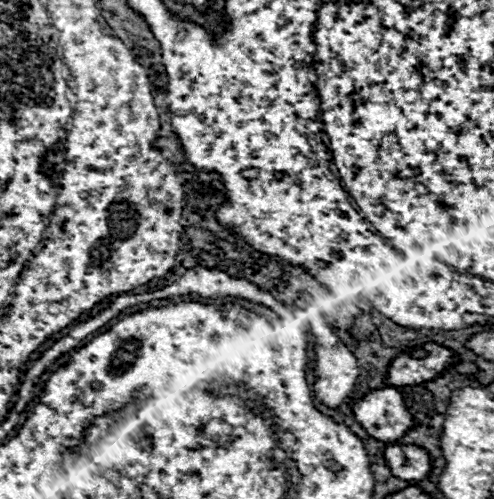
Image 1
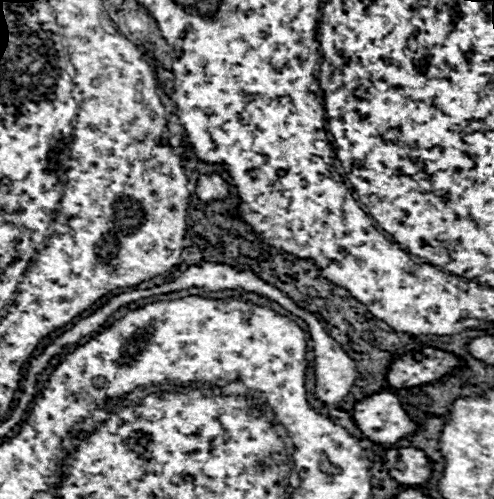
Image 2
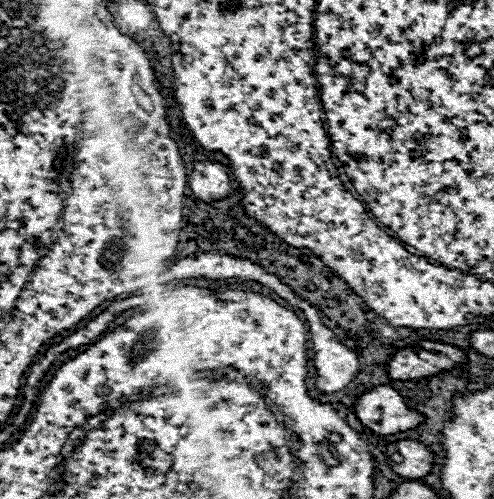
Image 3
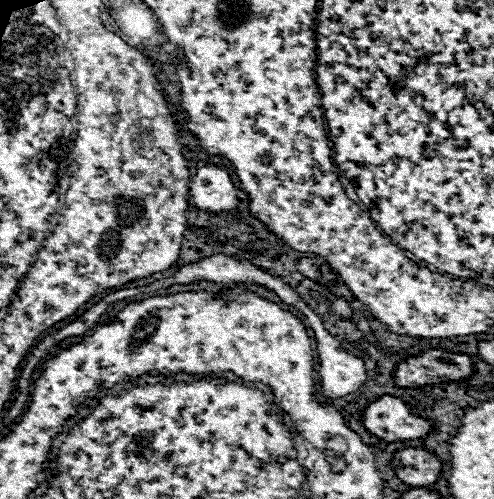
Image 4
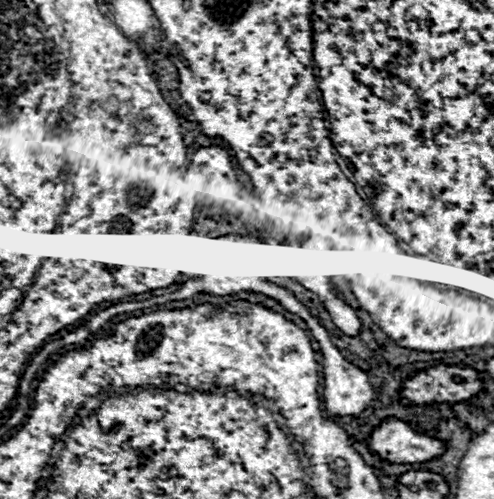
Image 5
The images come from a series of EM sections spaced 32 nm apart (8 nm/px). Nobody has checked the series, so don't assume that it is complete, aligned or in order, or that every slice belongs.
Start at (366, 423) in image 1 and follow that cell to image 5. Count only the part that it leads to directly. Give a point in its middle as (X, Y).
(392, 440)

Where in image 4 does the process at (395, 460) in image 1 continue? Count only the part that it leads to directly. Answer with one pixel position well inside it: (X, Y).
(417, 468)

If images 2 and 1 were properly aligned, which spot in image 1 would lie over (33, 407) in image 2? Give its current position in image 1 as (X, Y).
(28, 410)

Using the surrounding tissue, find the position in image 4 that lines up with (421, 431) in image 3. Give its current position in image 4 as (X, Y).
(424, 439)

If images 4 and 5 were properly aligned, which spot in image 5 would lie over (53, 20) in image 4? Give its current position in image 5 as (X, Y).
(49, 9)

